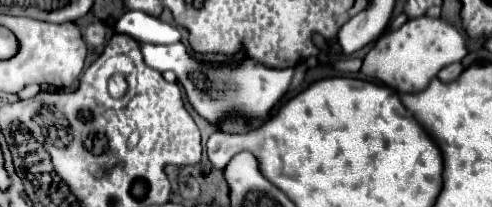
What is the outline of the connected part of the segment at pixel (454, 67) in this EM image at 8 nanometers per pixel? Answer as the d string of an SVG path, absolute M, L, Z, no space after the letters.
M452 63L452 65L448 65L448 67L444 67L438 75L436 75L436 79L440 79L442 83L450 83L450 81L454 81L460 73L462 73L462 65L460 63Z

